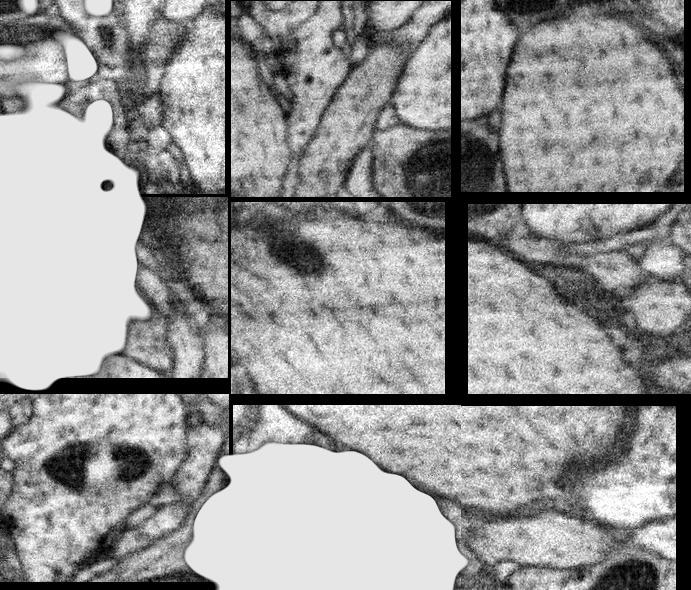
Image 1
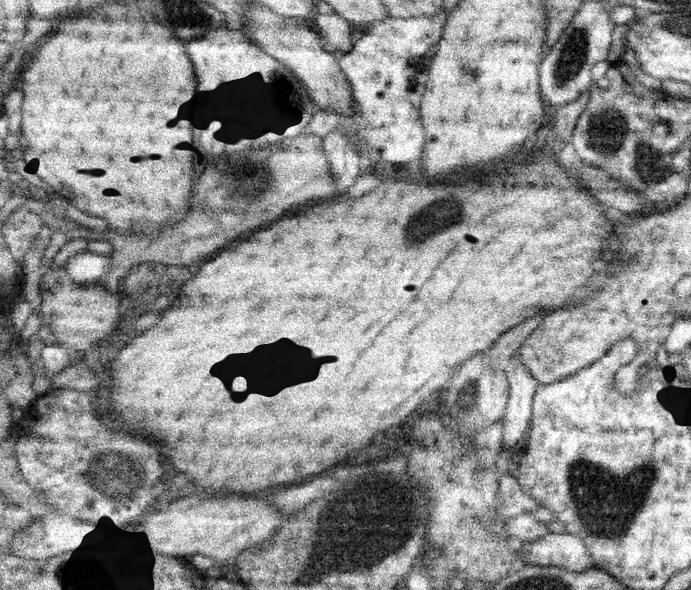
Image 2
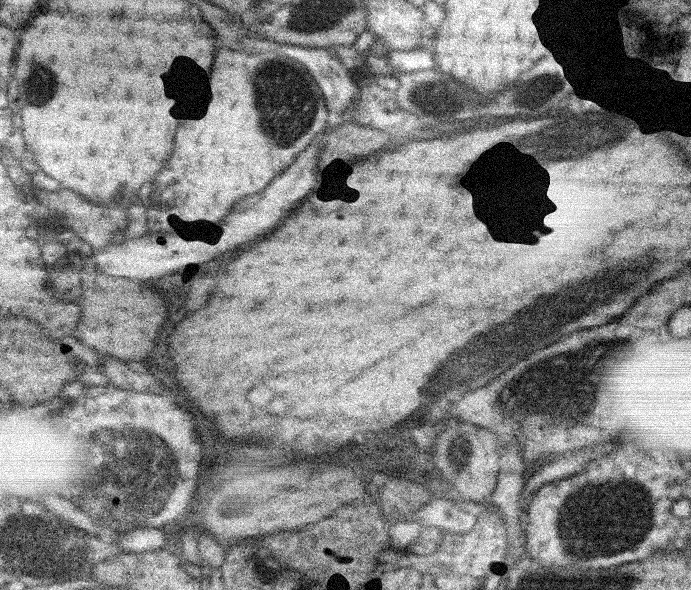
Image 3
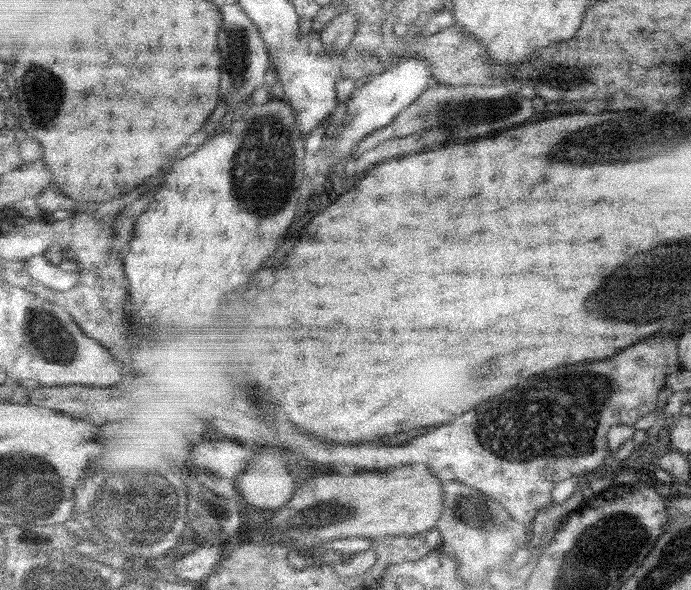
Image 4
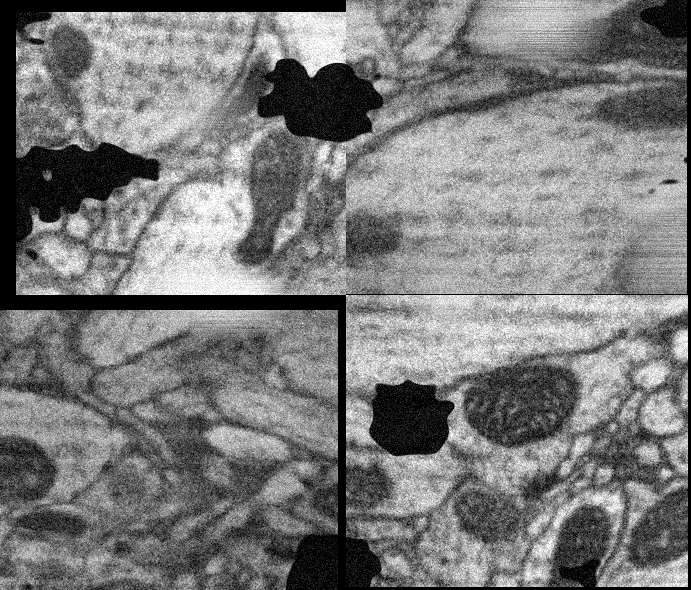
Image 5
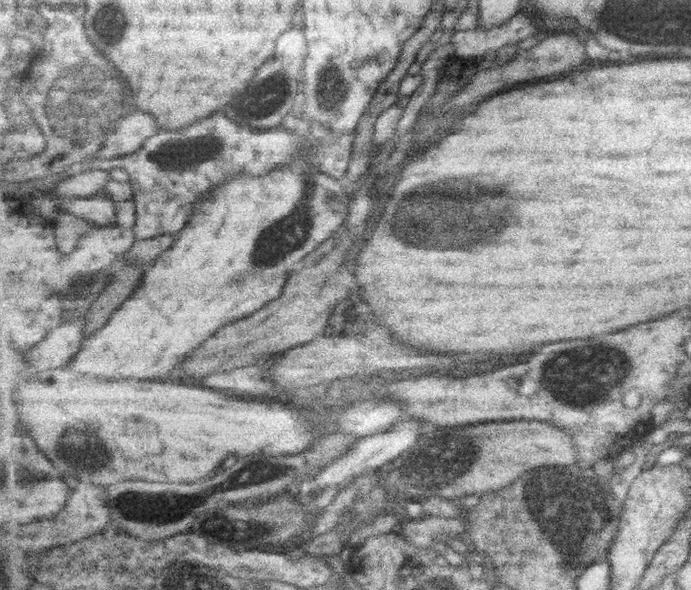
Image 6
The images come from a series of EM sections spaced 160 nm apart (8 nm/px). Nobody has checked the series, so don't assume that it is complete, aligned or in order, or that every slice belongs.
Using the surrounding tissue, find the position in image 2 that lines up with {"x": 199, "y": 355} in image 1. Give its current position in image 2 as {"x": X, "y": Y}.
{"x": 515, "y": 356}

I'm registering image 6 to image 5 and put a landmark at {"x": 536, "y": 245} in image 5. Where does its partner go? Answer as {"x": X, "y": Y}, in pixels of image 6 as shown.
{"x": 596, "y": 222}

